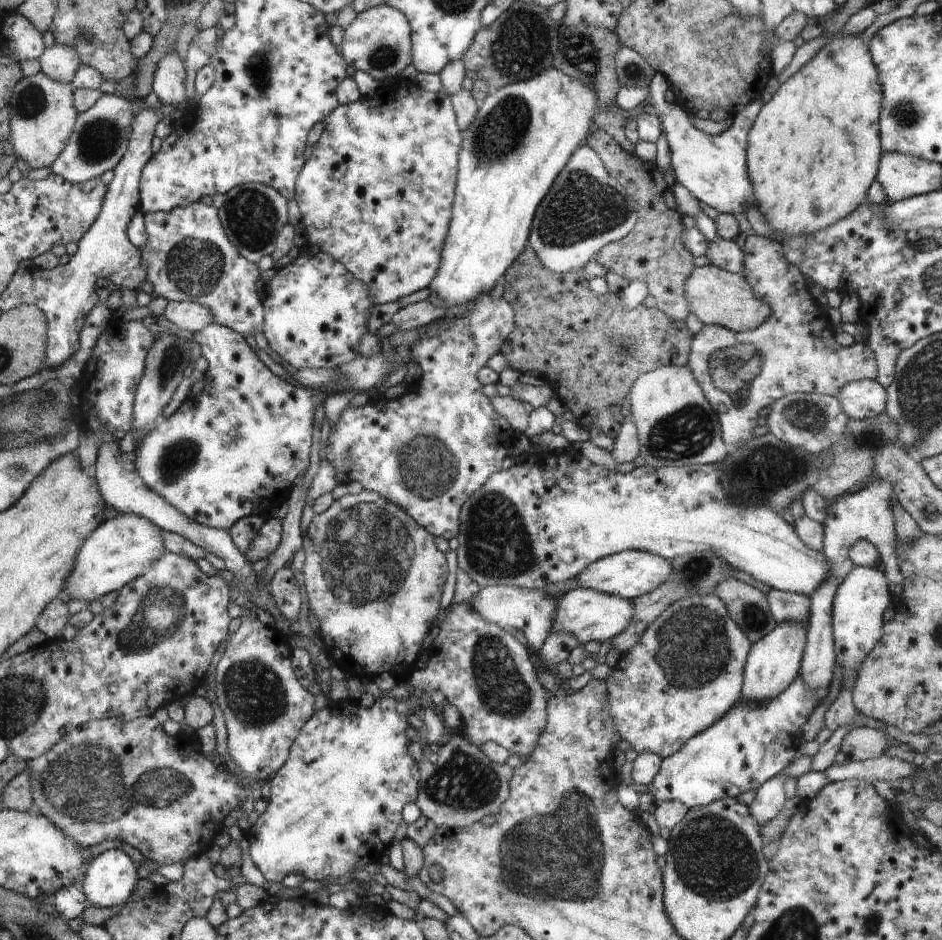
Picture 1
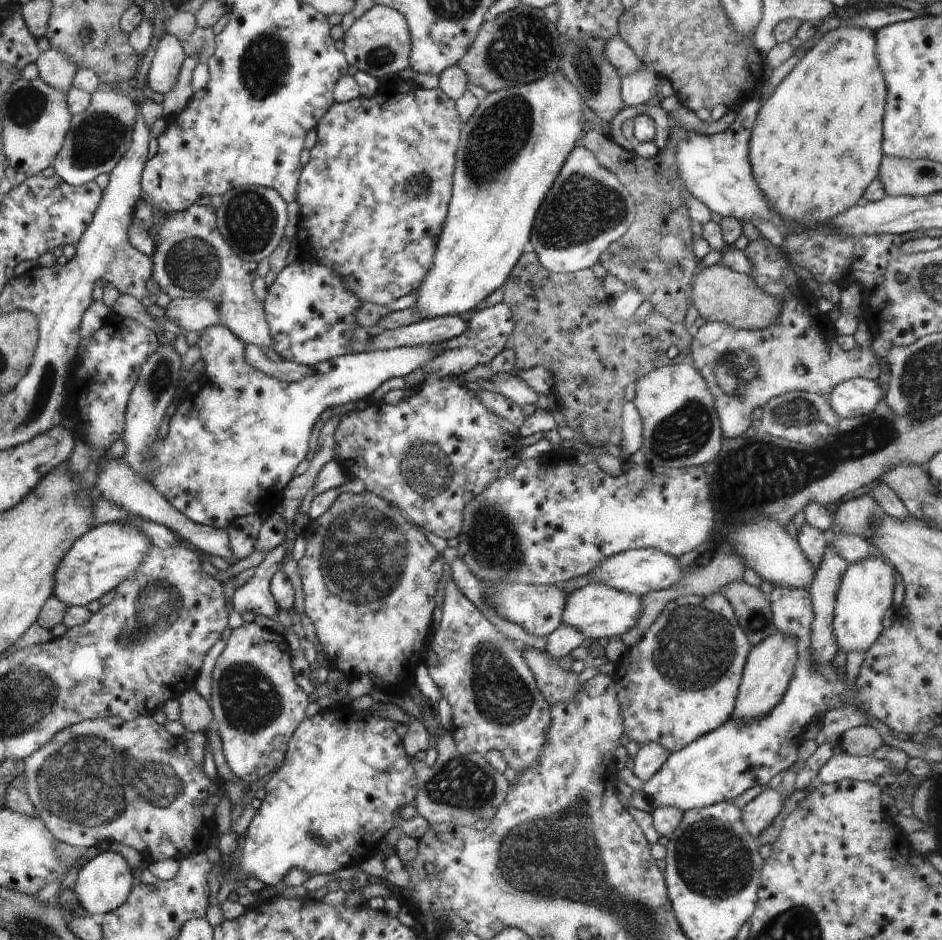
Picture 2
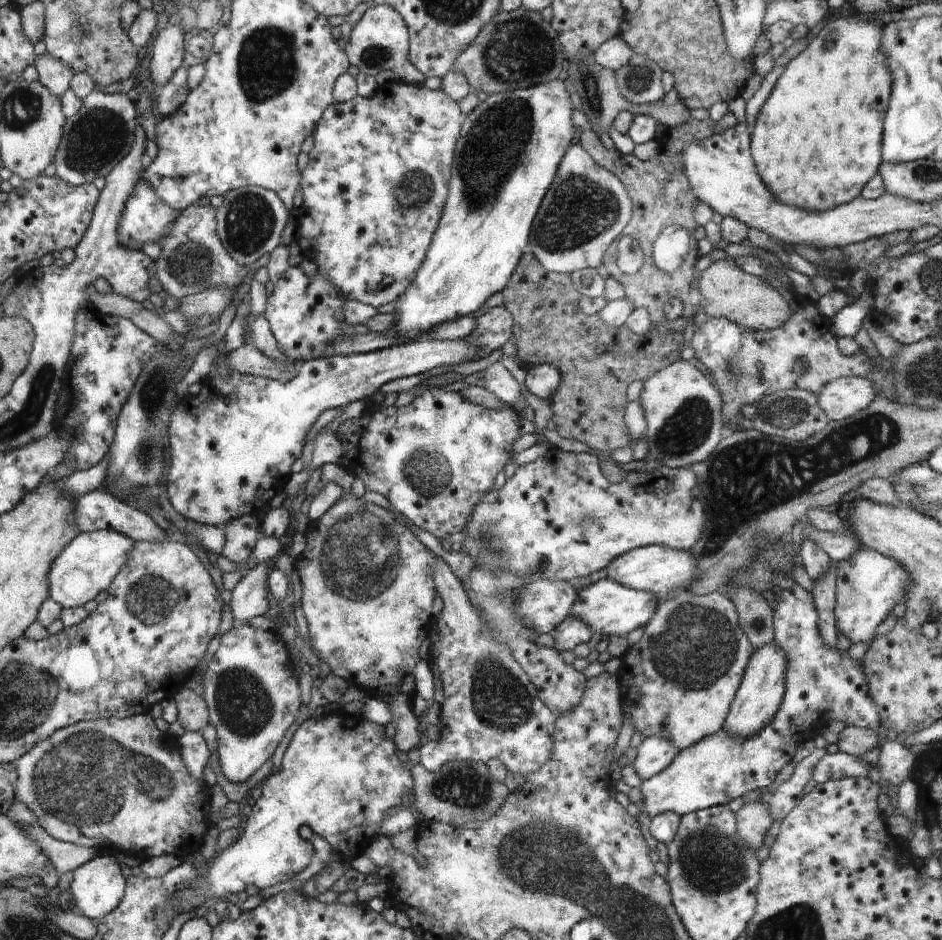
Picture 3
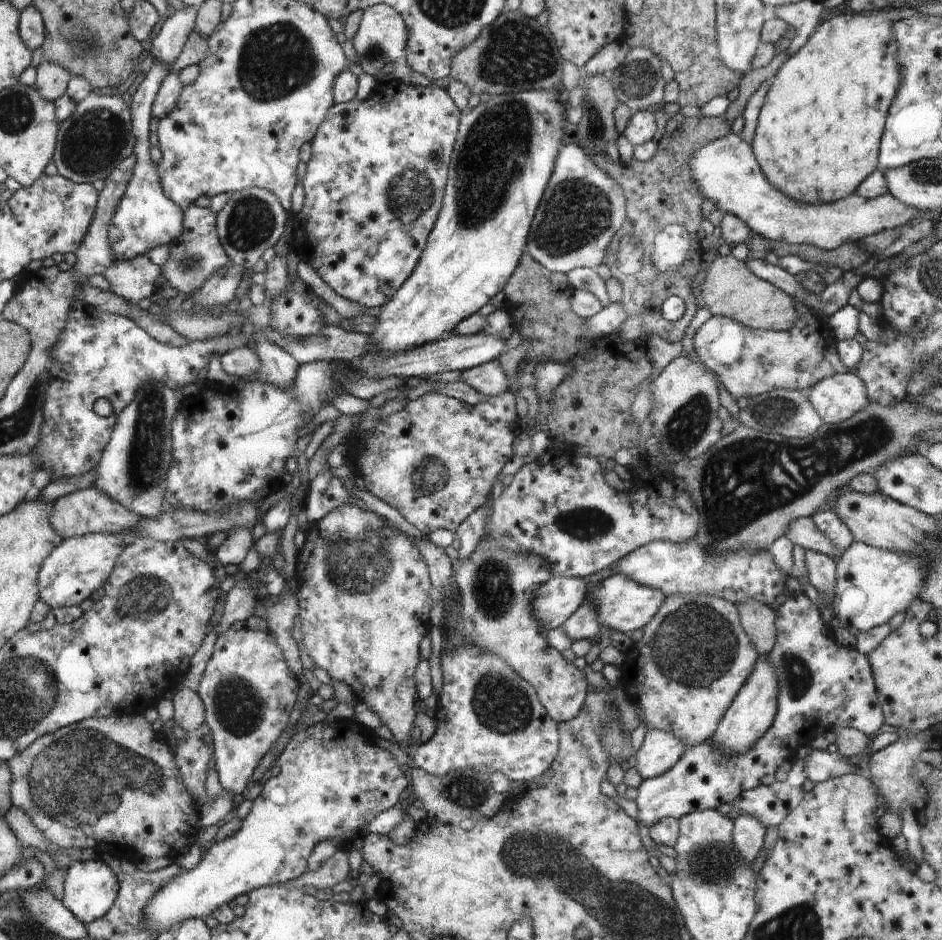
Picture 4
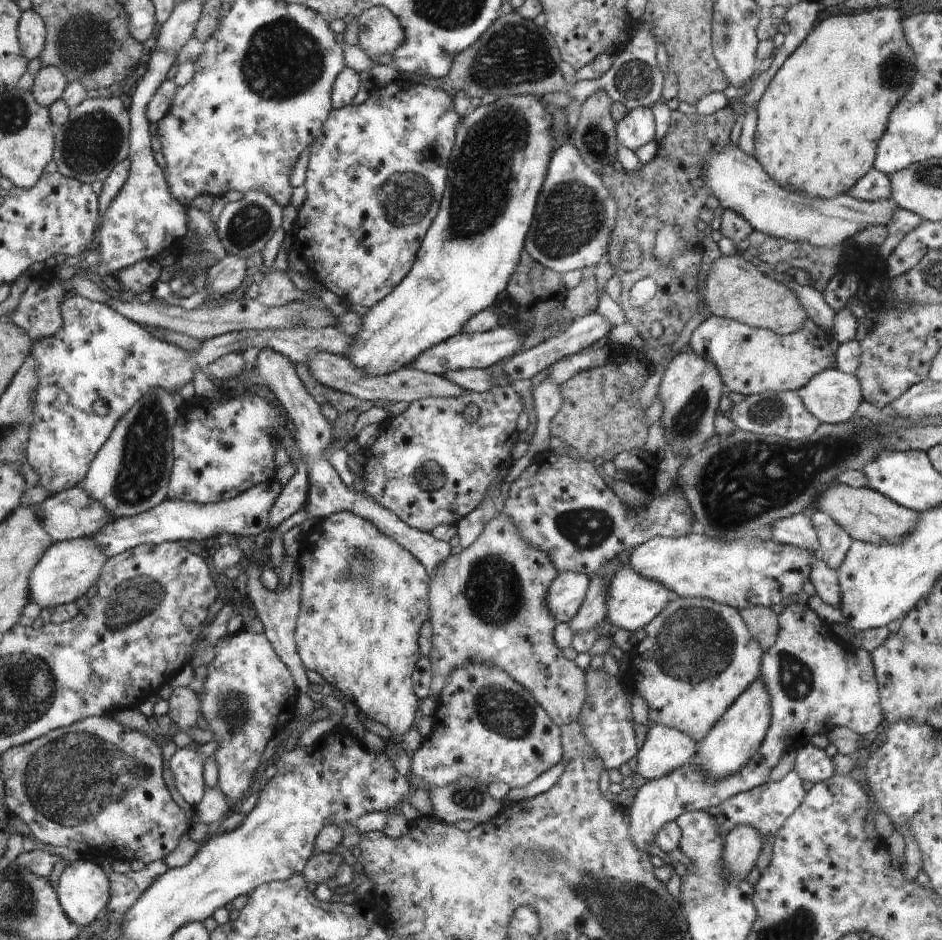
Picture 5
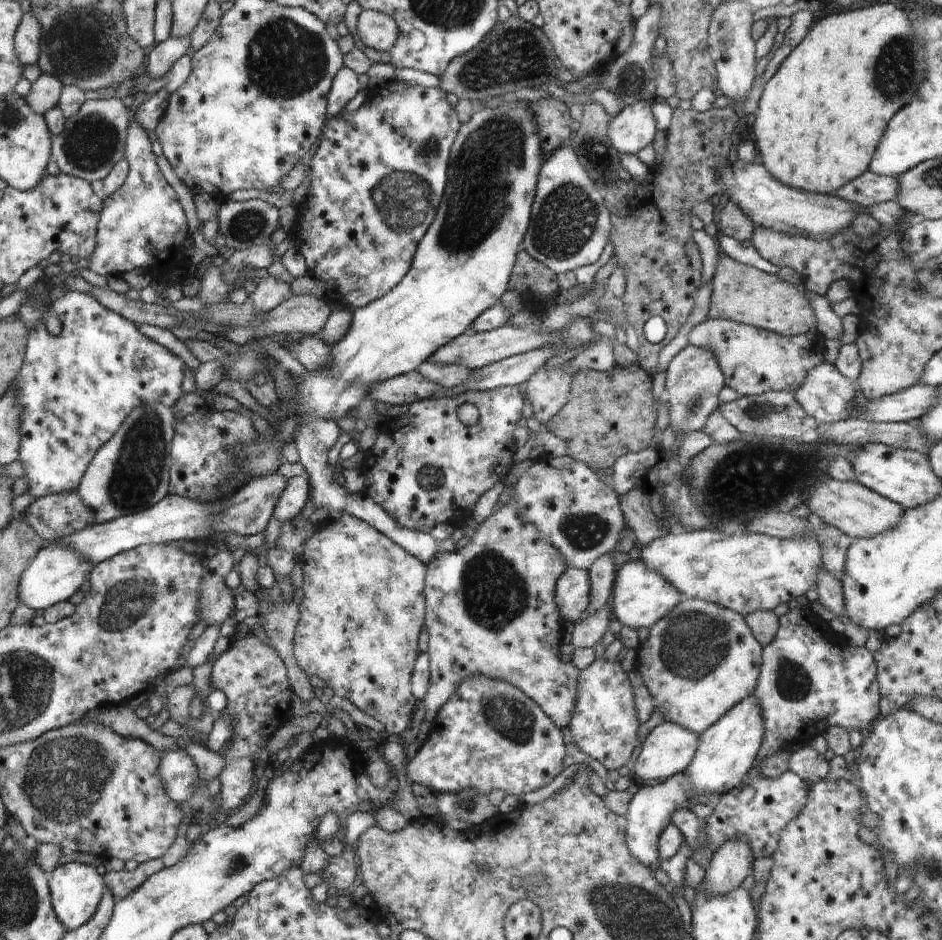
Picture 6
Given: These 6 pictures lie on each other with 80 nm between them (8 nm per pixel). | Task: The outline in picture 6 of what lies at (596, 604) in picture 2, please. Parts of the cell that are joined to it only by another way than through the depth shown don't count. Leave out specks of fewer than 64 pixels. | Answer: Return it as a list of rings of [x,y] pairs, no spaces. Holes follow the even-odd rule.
[[[634,557],[615,574],[610,598],[614,627],[624,625],[636,630],[650,628],[662,617],[670,614],[683,599],[684,596],[670,581],[656,571],[650,570],[648,564]]]

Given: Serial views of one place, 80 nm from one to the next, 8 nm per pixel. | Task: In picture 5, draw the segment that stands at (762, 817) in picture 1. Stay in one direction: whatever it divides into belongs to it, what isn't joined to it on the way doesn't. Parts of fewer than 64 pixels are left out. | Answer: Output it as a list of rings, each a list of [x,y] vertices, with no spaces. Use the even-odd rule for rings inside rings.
[[[736,825],[727,832],[723,861],[728,878],[745,879],[757,863],[763,836],[753,826]]]

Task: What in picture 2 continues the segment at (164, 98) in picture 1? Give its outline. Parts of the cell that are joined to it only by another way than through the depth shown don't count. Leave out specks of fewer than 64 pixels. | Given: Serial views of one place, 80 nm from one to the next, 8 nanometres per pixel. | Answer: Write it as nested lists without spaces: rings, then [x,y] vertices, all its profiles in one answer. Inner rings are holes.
[[[166,32],[155,45],[155,54],[148,71],[147,84],[149,92],[162,98],[169,93],[176,85],[180,77],[184,50],[180,41]]]

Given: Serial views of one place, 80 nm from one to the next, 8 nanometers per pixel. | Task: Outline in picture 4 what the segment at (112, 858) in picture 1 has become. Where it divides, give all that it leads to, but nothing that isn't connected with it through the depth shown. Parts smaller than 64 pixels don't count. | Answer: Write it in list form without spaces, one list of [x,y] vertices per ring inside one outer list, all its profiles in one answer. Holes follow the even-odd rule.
[[[95,858],[91,861],[79,862],[71,867],[65,882],[64,903],[74,911],[82,922],[86,924],[101,919],[112,908],[117,894],[120,892],[120,879],[114,874],[104,860]]]

